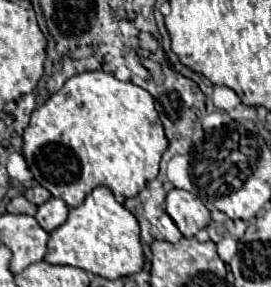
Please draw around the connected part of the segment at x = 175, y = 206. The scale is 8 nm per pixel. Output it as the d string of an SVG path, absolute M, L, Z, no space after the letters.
M172 189L166 195L166 213L172 217L184 237L194 237L212 221L210 211L202 199L182 189Z

